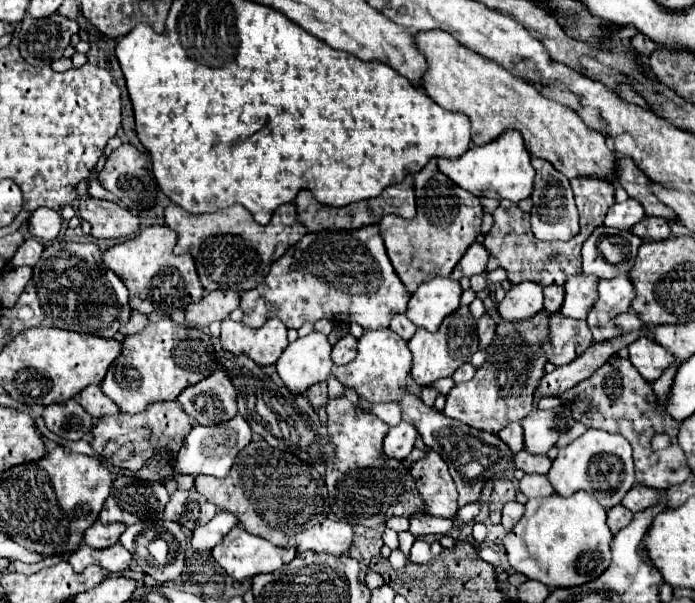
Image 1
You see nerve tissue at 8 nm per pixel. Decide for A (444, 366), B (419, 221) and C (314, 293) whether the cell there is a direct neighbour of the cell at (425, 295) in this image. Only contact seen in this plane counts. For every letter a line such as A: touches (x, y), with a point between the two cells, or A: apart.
A: touches (440, 324)
B: touches (430, 279)
C: touches (408, 302)

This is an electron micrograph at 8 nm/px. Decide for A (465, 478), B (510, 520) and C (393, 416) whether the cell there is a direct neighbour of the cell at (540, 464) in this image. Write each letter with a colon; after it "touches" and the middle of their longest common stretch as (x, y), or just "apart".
A: touches (513, 462)
B: apart
C: apart

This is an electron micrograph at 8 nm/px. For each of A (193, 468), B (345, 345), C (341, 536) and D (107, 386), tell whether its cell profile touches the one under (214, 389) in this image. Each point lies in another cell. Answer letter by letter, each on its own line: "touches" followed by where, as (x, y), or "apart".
A: touches (217, 423)
B: apart
C: apart
D: touches (196, 383)

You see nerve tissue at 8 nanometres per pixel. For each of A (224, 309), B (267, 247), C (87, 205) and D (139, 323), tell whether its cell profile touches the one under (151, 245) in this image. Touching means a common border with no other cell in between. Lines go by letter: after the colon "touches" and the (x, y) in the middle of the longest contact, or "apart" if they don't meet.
A: touches (195, 301)
B: touches (185, 253)
C: touches (132, 234)
D: touches (139, 312)

